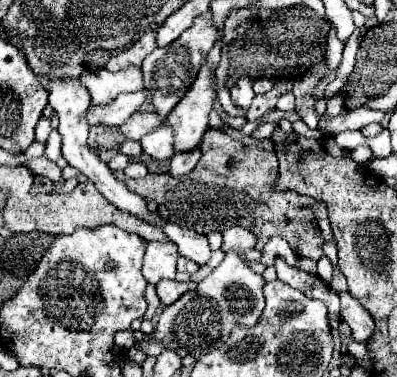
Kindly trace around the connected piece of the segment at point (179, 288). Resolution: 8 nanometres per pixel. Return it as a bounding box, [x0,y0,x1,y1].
[157,280,189,306]

